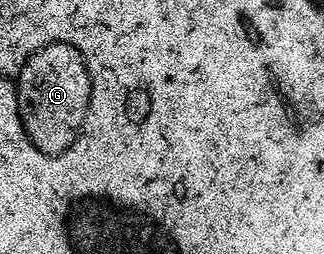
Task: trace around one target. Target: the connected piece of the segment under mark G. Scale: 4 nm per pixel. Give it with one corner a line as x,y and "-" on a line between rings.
68,44
42,48
19,71
17,95
19,116
32,144
46,156
65,154
79,139
91,111
91,75
87,63

